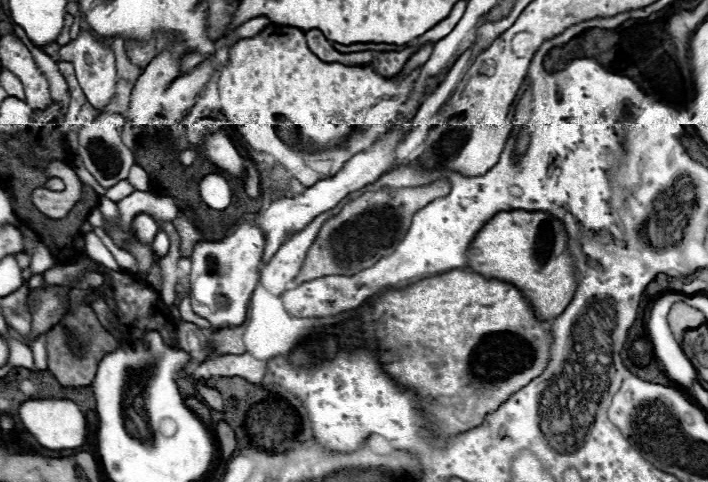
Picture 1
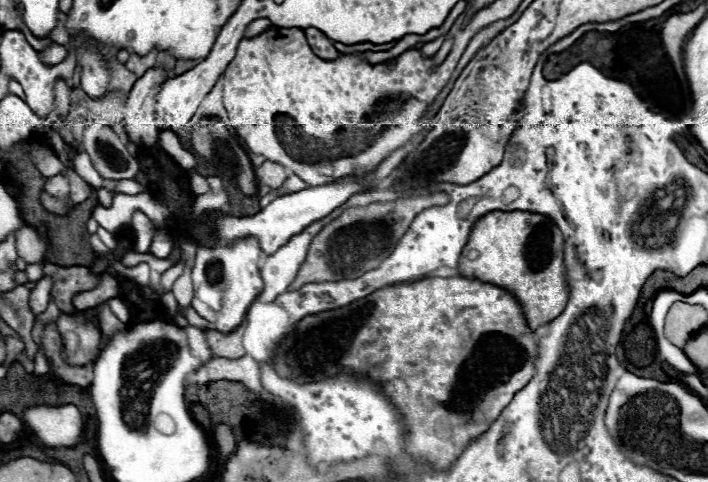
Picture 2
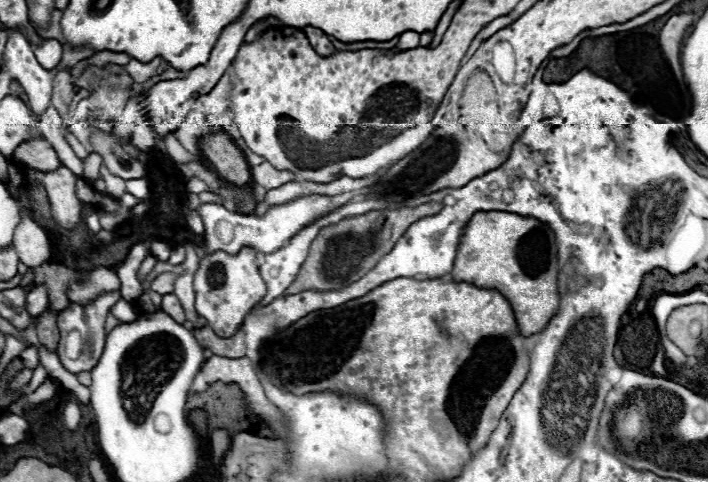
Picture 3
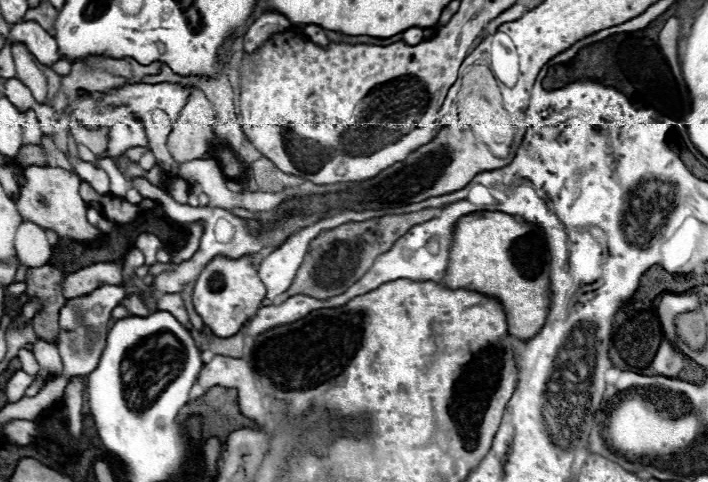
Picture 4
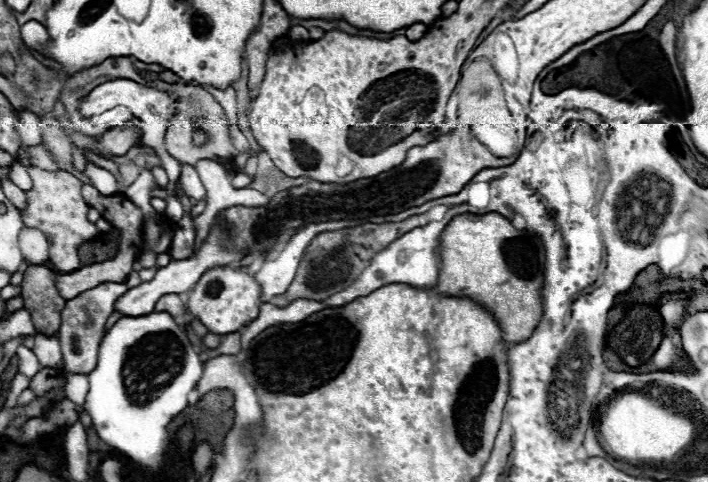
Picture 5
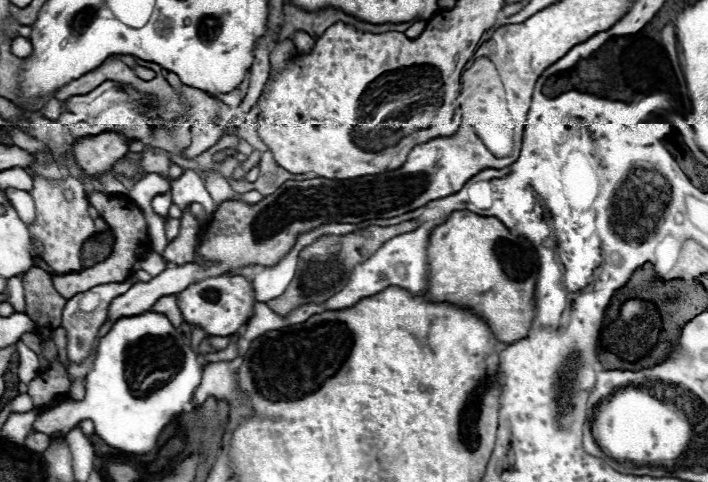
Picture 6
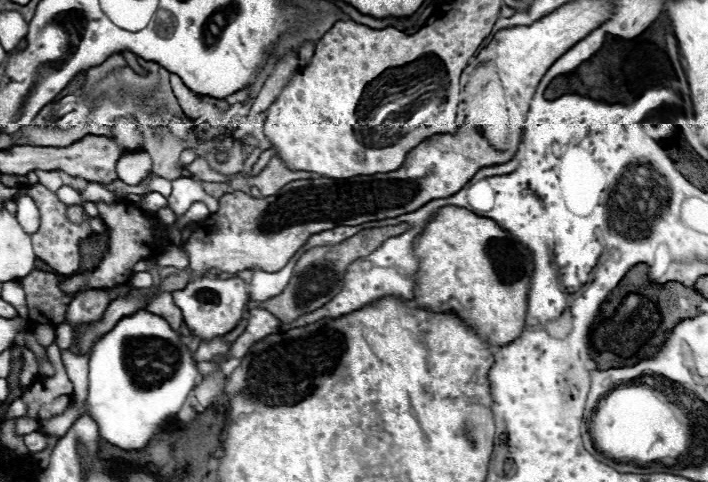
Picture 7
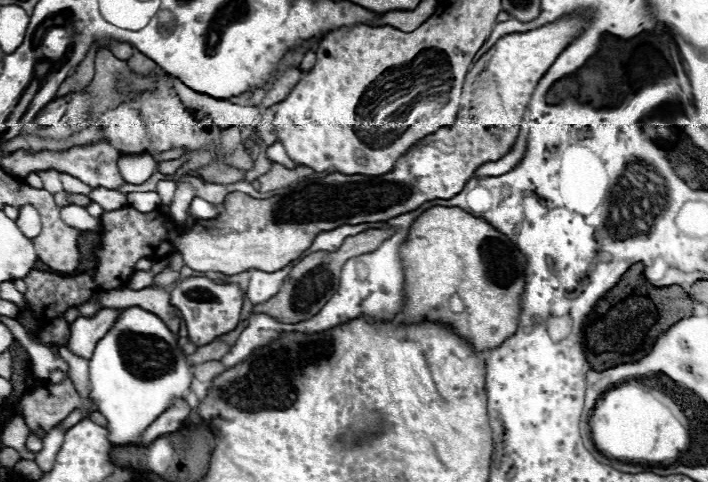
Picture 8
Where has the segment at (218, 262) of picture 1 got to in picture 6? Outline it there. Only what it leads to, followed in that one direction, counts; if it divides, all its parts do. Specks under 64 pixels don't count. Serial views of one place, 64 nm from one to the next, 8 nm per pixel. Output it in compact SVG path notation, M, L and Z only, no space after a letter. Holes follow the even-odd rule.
M222 274L222 276L210 276L204 278L184 292L178 294L178 306L184 314L184 320L188 324L200 326L208 332L208 336L230 336L234 334L242 324L246 324L254 316L254 286L244 276L236 274Z

